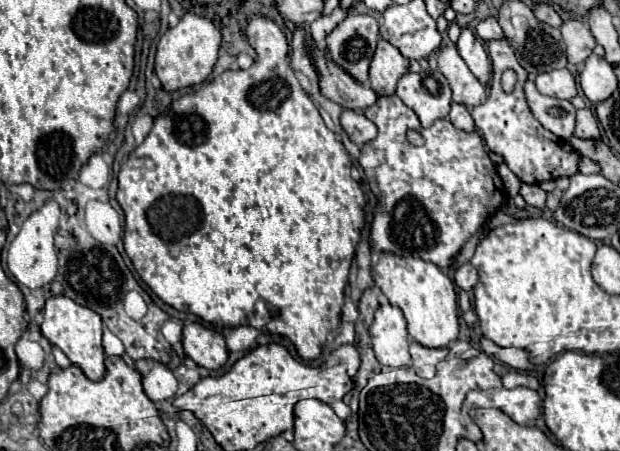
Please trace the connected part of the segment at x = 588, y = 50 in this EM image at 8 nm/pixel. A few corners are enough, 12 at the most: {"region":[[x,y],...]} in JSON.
{"region":[[580,20],[560,28],[568,62],[582,66],[596,40]]}

